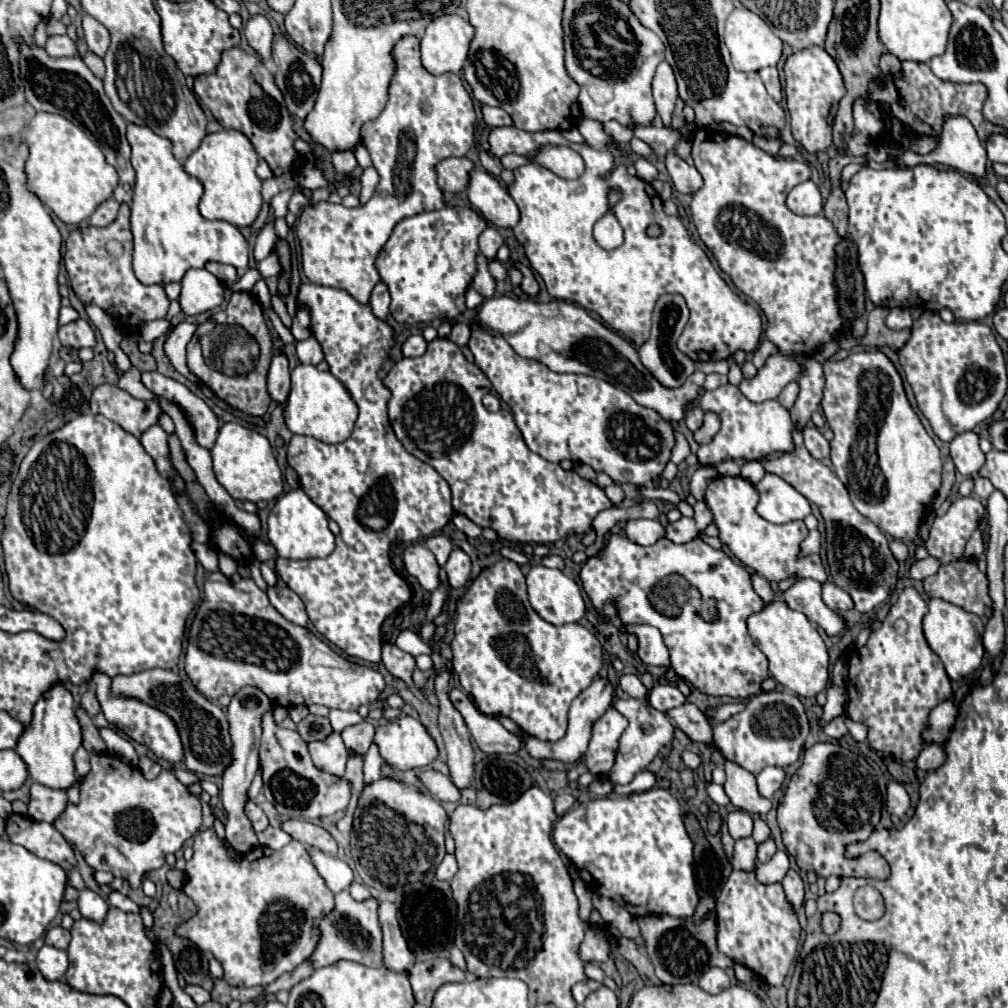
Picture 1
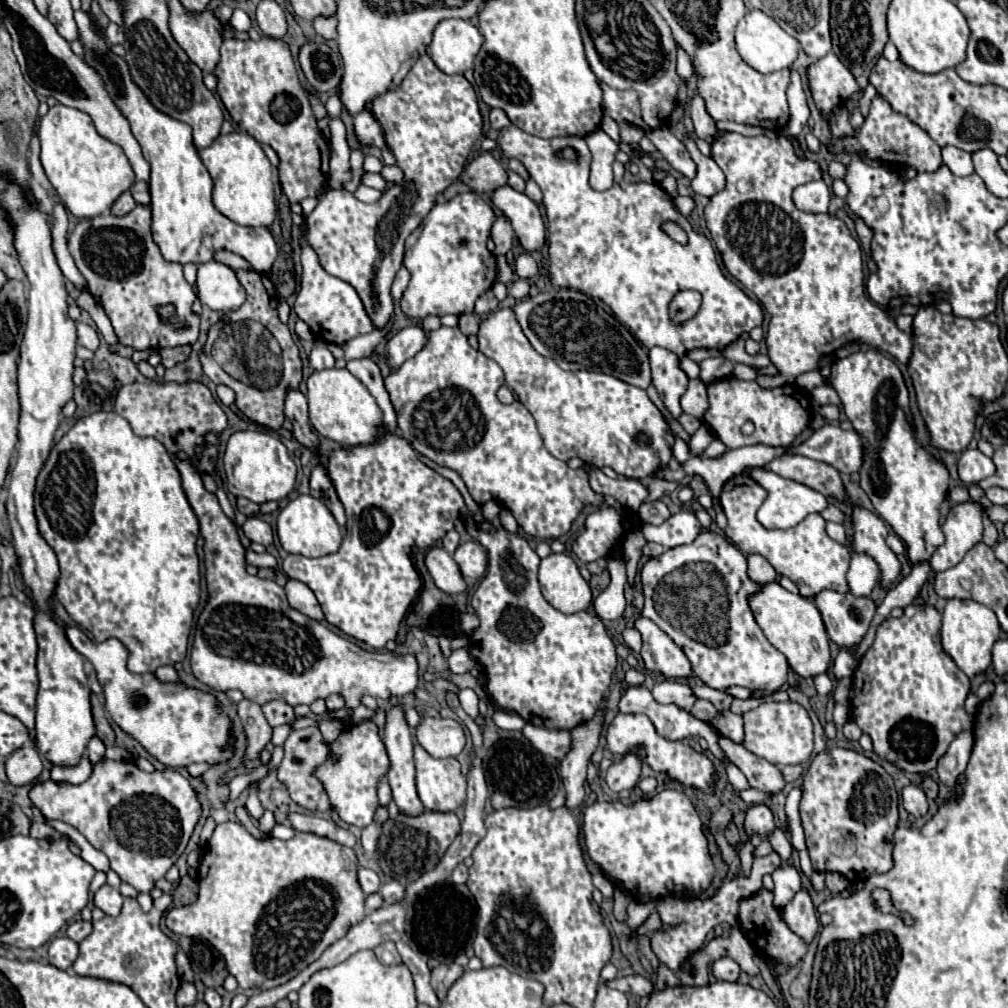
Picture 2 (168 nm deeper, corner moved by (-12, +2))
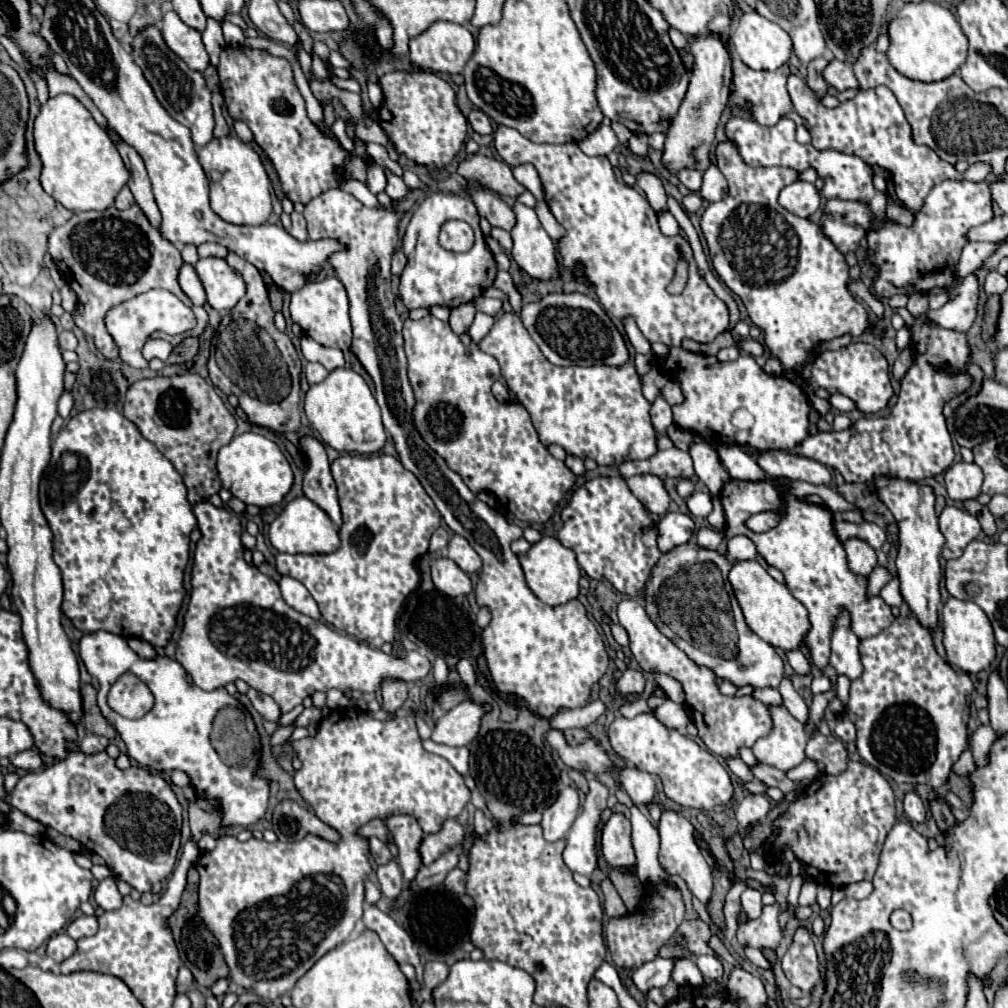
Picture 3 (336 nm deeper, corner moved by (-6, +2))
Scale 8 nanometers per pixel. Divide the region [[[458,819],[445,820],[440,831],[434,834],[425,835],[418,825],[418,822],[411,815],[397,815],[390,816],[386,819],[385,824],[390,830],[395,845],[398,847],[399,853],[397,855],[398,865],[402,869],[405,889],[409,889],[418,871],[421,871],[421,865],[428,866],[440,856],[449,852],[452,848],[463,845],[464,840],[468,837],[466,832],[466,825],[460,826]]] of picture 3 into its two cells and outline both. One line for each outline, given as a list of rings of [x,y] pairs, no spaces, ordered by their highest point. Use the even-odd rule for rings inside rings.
[[[411,815],[390,816],[385,824],[398,847],[398,865],[402,869],[405,889],[409,889],[418,871],[421,871],[422,858],[419,848],[425,834]]]
[[[458,819],[445,820],[440,831],[423,837],[419,851],[421,853],[422,865],[428,866],[440,856],[449,852],[452,848],[463,845],[468,837],[466,825],[460,826]]]

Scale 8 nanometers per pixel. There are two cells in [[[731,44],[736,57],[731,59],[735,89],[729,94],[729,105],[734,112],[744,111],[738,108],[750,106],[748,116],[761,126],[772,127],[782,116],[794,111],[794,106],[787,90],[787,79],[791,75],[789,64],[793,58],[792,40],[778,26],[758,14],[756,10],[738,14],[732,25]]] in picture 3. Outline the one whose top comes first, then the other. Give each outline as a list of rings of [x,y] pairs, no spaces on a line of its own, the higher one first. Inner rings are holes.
[[[756,10],[738,14],[732,25],[731,44],[739,58],[748,68],[756,71],[774,71],[783,64],[790,64],[793,58],[792,40],[790,36],[778,26],[758,14]]]
[[[739,58],[731,59],[733,82],[735,89],[729,94],[729,105],[734,112],[744,111],[738,108],[750,106],[748,116],[756,120],[761,126],[772,127],[776,125],[782,116],[787,116],[794,111],[794,106],[787,90],[787,79],[791,75],[789,64],[783,64],[774,71],[756,71],[748,68]]]

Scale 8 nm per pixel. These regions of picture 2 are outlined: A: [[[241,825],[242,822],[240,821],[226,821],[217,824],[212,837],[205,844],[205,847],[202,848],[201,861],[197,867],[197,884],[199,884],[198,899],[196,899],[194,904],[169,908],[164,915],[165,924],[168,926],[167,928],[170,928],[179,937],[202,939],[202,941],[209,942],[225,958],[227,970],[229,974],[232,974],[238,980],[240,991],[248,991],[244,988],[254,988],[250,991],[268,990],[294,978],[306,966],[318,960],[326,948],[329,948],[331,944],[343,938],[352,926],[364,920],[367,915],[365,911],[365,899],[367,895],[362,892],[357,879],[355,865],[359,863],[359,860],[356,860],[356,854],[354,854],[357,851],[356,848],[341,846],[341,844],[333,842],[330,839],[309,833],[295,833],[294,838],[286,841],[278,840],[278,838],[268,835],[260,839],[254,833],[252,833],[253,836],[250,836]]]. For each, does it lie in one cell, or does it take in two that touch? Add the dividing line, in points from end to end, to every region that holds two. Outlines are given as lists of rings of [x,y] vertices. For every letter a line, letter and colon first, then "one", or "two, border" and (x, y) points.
A: one

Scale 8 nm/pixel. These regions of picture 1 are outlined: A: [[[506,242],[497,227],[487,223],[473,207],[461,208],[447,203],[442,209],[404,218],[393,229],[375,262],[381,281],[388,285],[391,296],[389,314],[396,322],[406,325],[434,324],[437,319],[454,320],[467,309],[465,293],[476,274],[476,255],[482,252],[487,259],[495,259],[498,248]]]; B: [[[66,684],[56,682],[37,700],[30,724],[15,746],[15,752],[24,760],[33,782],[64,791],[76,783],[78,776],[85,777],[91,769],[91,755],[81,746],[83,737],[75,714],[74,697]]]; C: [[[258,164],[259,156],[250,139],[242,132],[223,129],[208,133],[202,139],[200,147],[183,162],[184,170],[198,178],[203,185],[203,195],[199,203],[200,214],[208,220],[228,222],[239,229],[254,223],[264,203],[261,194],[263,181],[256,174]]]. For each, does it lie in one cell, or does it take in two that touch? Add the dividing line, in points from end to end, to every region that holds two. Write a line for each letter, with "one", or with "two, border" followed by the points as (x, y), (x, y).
A: two, border (489, 224), (478, 236), (479, 251)
B: two, border (80, 745), (74, 752), (72, 759), (75, 772), (78, 775)
C: one

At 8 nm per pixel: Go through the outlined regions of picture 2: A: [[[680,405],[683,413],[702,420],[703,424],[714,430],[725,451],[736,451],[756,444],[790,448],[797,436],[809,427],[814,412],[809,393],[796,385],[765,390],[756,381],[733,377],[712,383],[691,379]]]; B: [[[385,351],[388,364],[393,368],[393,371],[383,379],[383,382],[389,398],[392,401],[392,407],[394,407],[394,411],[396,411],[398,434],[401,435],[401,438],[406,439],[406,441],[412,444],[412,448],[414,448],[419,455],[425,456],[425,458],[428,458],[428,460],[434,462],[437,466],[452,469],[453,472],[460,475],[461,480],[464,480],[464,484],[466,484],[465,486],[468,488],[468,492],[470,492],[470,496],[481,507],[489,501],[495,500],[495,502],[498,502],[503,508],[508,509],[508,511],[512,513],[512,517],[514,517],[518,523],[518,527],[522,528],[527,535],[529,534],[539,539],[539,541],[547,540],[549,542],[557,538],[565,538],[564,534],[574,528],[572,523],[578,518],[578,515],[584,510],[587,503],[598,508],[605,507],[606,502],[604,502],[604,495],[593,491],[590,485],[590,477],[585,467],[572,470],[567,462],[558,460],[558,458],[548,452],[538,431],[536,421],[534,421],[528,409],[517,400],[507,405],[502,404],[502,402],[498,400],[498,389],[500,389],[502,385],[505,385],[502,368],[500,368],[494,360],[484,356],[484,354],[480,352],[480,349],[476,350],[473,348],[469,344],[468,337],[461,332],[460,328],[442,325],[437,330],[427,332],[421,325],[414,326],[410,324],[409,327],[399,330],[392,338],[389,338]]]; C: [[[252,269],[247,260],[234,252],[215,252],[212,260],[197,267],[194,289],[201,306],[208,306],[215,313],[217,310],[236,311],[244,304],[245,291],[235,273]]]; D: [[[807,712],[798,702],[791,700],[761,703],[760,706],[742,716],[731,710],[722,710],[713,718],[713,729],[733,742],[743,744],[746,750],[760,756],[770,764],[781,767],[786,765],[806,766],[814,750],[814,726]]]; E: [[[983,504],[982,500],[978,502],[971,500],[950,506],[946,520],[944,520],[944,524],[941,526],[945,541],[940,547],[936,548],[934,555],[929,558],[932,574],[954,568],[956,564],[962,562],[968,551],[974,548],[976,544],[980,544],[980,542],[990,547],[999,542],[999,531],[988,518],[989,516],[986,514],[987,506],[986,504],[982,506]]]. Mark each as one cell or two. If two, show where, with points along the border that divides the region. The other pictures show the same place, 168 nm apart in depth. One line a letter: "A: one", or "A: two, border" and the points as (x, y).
A: two, border (707, 383), (706, 391), (709, 406), (703, 414), (702, 420)
B: two, border (428, 332), (426, 334), (427, 340), (421, 349), (413, 356), (405, 359), (393, 370)
C: two, border (212, 259), (224, 263), (234, 273)
D: two, border (743, 715), (742, 729), (741, 743)
E: two, border (985, 511), (982, 514), (982, 541)

